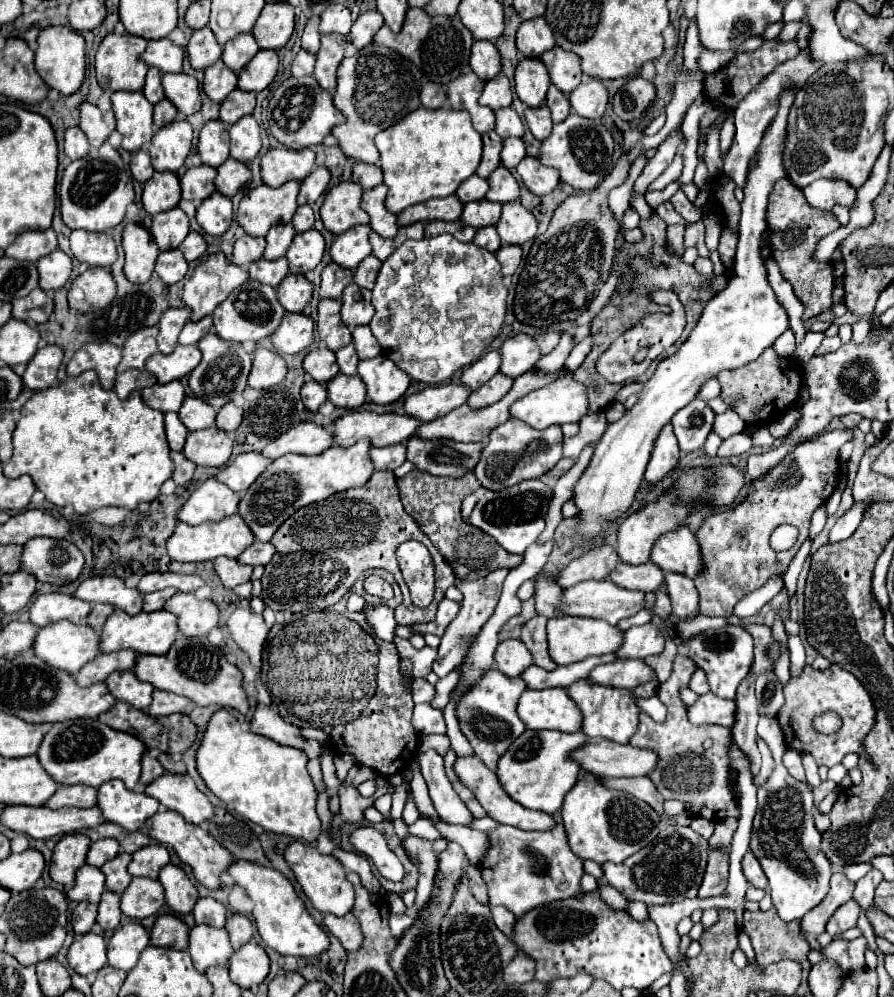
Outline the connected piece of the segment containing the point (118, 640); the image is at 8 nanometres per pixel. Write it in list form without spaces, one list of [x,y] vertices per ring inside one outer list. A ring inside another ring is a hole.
[[[115,608],[113,614],[103,624],[103,630],[99,636],[99,650],[101,652],[115,652],[115,650],[129,648],[129,650],[135,650],[137,654],[163,654],[175,642],[177,632],[179,632],[177,620],[167,610],[157,610],[151,614],[139,612],[135,616],[127,616],[125,612],[119,612]]]

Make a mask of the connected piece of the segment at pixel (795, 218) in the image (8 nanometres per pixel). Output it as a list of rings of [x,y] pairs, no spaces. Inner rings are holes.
[[[787,178],[779,180],[775,184],[775,188],[769,196],[769,208],[767,208],[769,248],[771,248],[771,256],[775,258],[783,278],[787,282],[791,282],[797,298],[803,302],[803,321],[829,310],[831,304],[833,304],[831,302],[831,292],[833,292],[833,286],[835,286],[835,278],[831,278],[833,264],[831,262],[815,264],[812,256],[817,242],[835,232],[840,226],[841,224],[835,220],[833,213],[811,208],[807,204],[807,200],[803,198],[803,192],[797,186],[793,186]],[[805,296],[811,296],[811,300],[807,300]]]

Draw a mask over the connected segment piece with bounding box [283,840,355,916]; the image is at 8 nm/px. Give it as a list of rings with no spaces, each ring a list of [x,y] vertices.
[[[299,840],[291,842],[285,848],[283,856],[285,856],[285,862],[289,864],[289,868],[293,870],[295,880],[299,882],[303,894],[311,900],[315,910],[319,910],[323,914],[333,914],[333,916],[345,916],[353,908],[353,902],[355,902],[353,884],[345,878],[343,866],[333,856],[325,856],[313,844],[303,844]]]

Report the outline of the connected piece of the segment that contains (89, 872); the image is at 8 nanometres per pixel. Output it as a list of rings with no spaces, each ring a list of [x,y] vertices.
[[[81,866],[75,874],[75,884],[71,890],[67,890],[67,900],[71,902],[93,902],[99,904],[101,894],[105,890],[105,876],[95,866]]]

